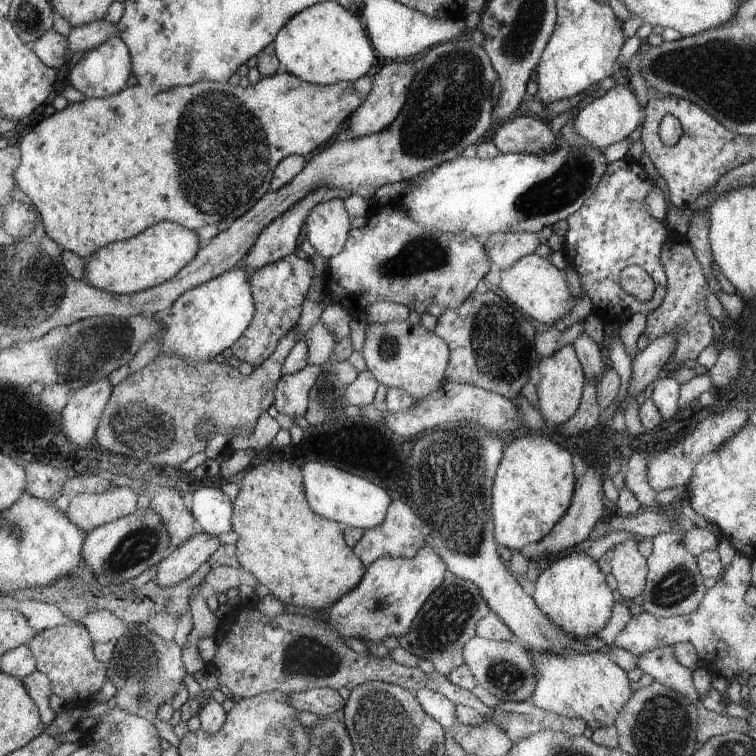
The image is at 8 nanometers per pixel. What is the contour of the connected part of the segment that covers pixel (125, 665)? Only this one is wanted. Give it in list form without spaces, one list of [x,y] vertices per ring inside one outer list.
[[[137,624],[136,628],[128,630],[118,640],[116,650],[107,666],[107,680],[110,680],[116,688],[114,697],[116,706],[120,710],[145,718],[156,728],[160,738],[168,740],[171,746],[178,747],[181,738],[176,736],[168,721],[164,722],[158,718],[157,710],[162,704],[172,702],[184,678],[184,670],[186,669],[182,662],[182,650],[179,643],[165,641],[154,631],[148,630],[145,625]]]

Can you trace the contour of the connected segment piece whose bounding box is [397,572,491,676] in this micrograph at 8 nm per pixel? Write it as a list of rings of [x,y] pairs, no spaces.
[[[449,572],[416,614],[410,632],[397,639],[400,647],[420,659],[430,660],[435,670],[446,676],[464,664],[464,644],[476,636],[478,622],[490,611],[490,606],[486,604],[474,582],[462,580]]]

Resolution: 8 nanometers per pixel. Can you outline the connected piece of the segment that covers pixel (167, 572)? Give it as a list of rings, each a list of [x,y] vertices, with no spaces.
[[[197,530],[192,538],[172,551],[156,565],[156,581],[160,588],[172,588],[191,577],[220,546],[217,536]]]

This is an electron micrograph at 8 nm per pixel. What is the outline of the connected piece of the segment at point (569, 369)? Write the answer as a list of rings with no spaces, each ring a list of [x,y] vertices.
[[[564,345],[558,349],[556,354],[541,358],[536,368],[534,380],[537,387],[538,410],[548,424],[554,426],[564,424],[566,420],[571,419],[578,412],[586,375],[574,346]]]

